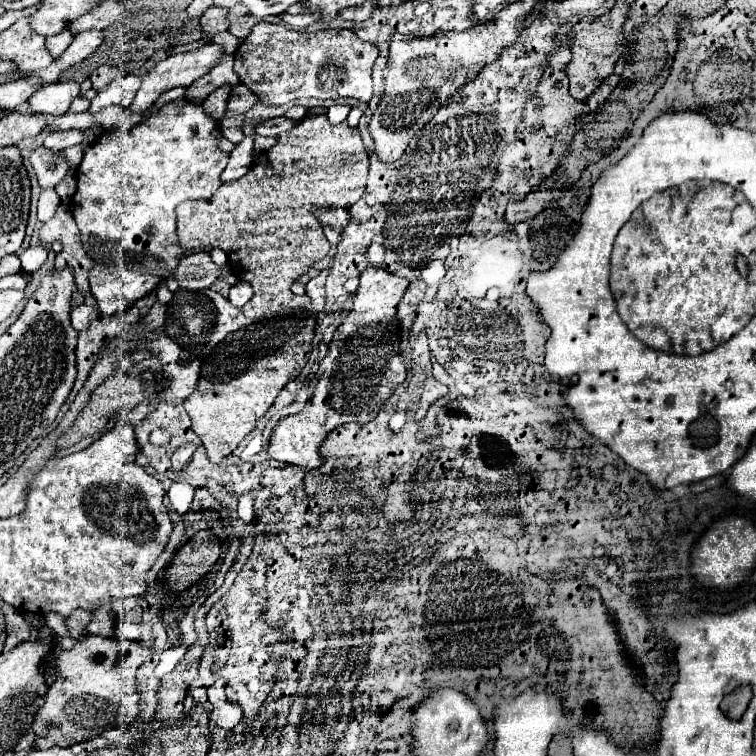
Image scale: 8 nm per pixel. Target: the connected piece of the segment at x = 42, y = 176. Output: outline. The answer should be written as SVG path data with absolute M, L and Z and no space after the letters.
M36 147L30 151L28 155L34 173L38 177L40 187L54 187L60 179L64 179L64 175L70 169L70 163L66 157L60 155L60 151L54 149L46 149L46 147Z

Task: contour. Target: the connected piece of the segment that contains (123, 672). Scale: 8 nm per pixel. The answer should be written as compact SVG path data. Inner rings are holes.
M84 635L72 649L62 651L56 657L58 679L48 687L44 705L34 713L34 749L70 747L92 739L106 729L130 723L140 713L136 669L142 661L144 657L136 655L136 665L126 663L116 637L106 639L98 635Z

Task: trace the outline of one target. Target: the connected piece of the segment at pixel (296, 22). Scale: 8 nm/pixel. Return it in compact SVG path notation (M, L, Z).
M316 9L314 13L291 15L284 13L280 18L289 25L304 28L317 21L320 17L320 9Z

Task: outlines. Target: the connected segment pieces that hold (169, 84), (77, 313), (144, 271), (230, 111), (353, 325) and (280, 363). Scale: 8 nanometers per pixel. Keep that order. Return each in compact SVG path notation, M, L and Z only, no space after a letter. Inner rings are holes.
M212 43L212 45L204 45L204 47L194 49L194 51L188 51L188 53L178 53L178 55L166 57L164 61L156 63L154 69L146 71L146 73L140 77L142 85L140 85L140 89L138 89L138 93L136 93L136 97L134 97L134 101L132 101L132 105L130 105L128 111L130 111L130 113L142 113L142 111L148 109L164 91L168 91L168 89L172 89L172 87L188 87L194 79L206 75L206 71L210 71L210 67L214 67L214 63L218 63L218 59L220 59L222 55L224 55L224 49L222 49L220 45L216 45L216 43Z
M86 303L76 305L76 307L70 311L72 327L74 327L76 331L86 329L86 327L88 327L88 323L90 323L90 313L92 313L92 319L96 319L96 317L98 317L98 315L96 315L96 307L90 307L90 305L86 305Z
M180 97L162 105L156 115L150 115L132 129L104 131L84 151L84 159L76 171L78 189L70 201L70 211L80 229L84 251L94 261L88 279L100 317L114 315L132 305L172 275L184 253L176 237L174 209L186 199L210 199L214 189L222 185L220 173L228 163L228 153L220 151L216 143L218 135L218 121L206 117L200 105Z
M238 85L232 89L232 95L226 103L226 115L240 115L244 111L248 111L258 99L254 99L252 91L244 85Z
M368 267L360 275L360 285L354 293L354 307L328 343L328 353L314 375L310 401L300 413L280 419L272 429L268 445L268 455L272 459L304 469L316 469L322 463L318 447L334 427L348 421L368 423L378 415L396 385L406 379L406 369L400 359L400 331L394 317L396 305L406 287L408 281L404 277L378 267Z
M304 309L292 311L290 315L258 321L230 333L216 345L214 353L204 359L198 385L184 401L184 409L212 463L220 463L230 455L254 429L256 419L268 411L280 389L296 379L308 361L314 327L316 313Z

